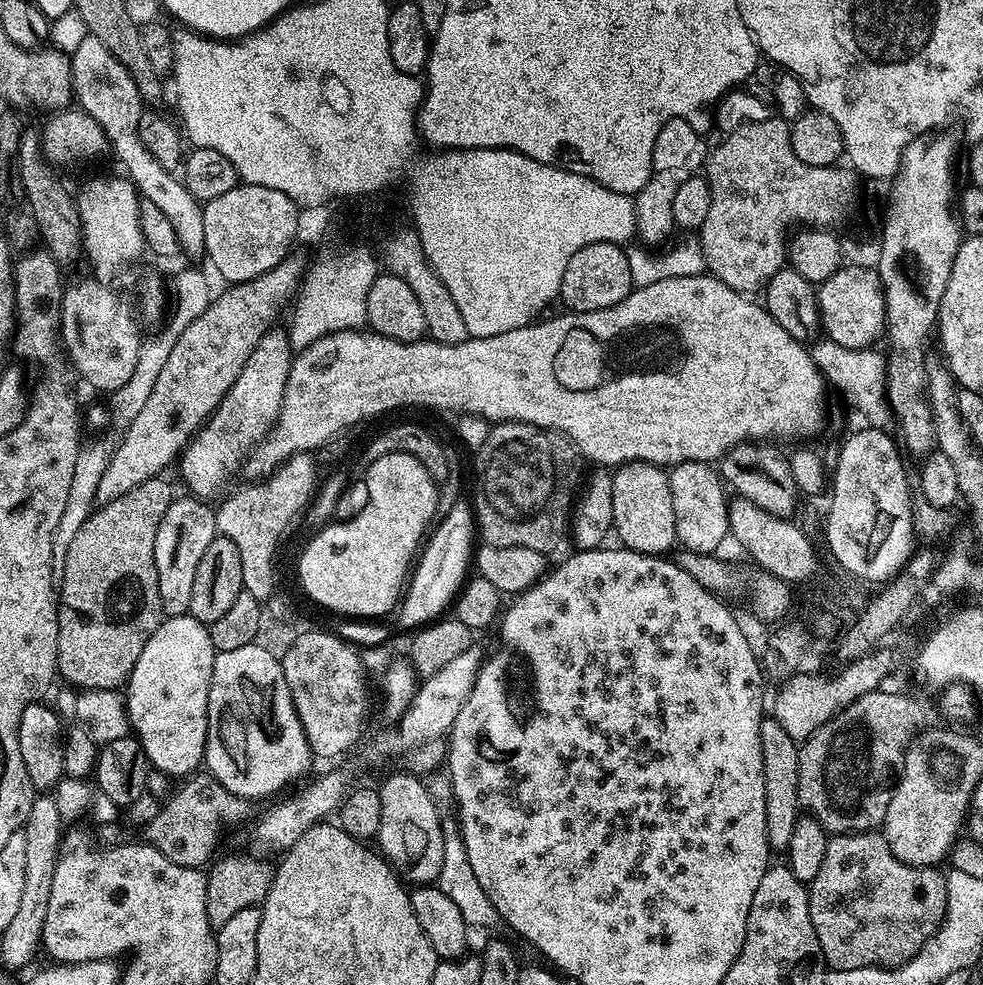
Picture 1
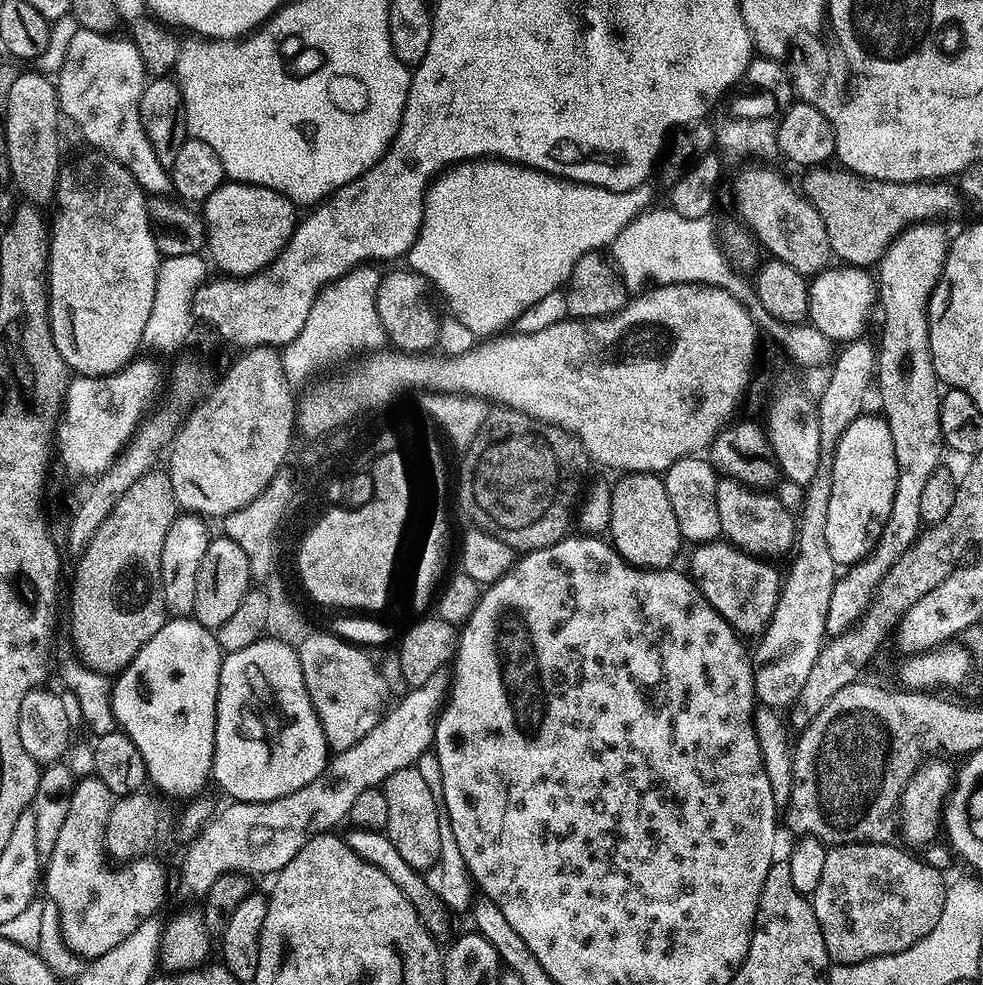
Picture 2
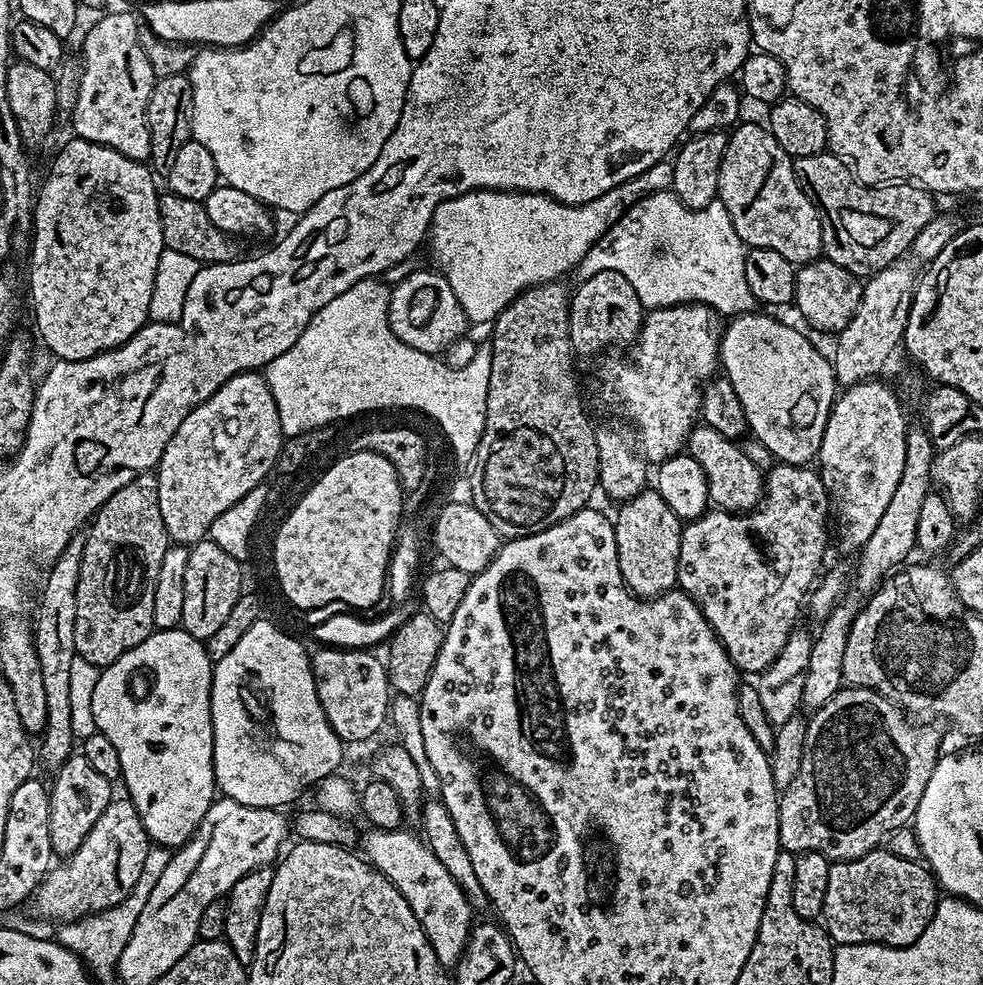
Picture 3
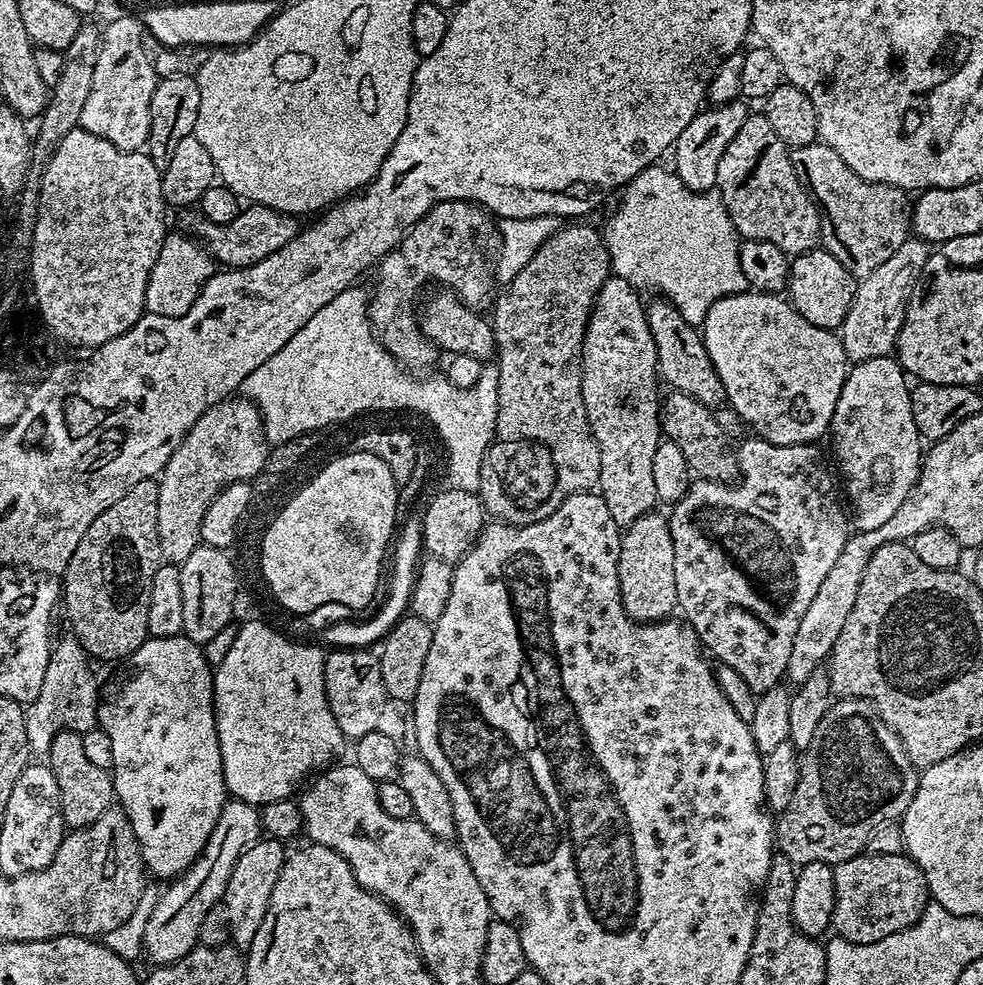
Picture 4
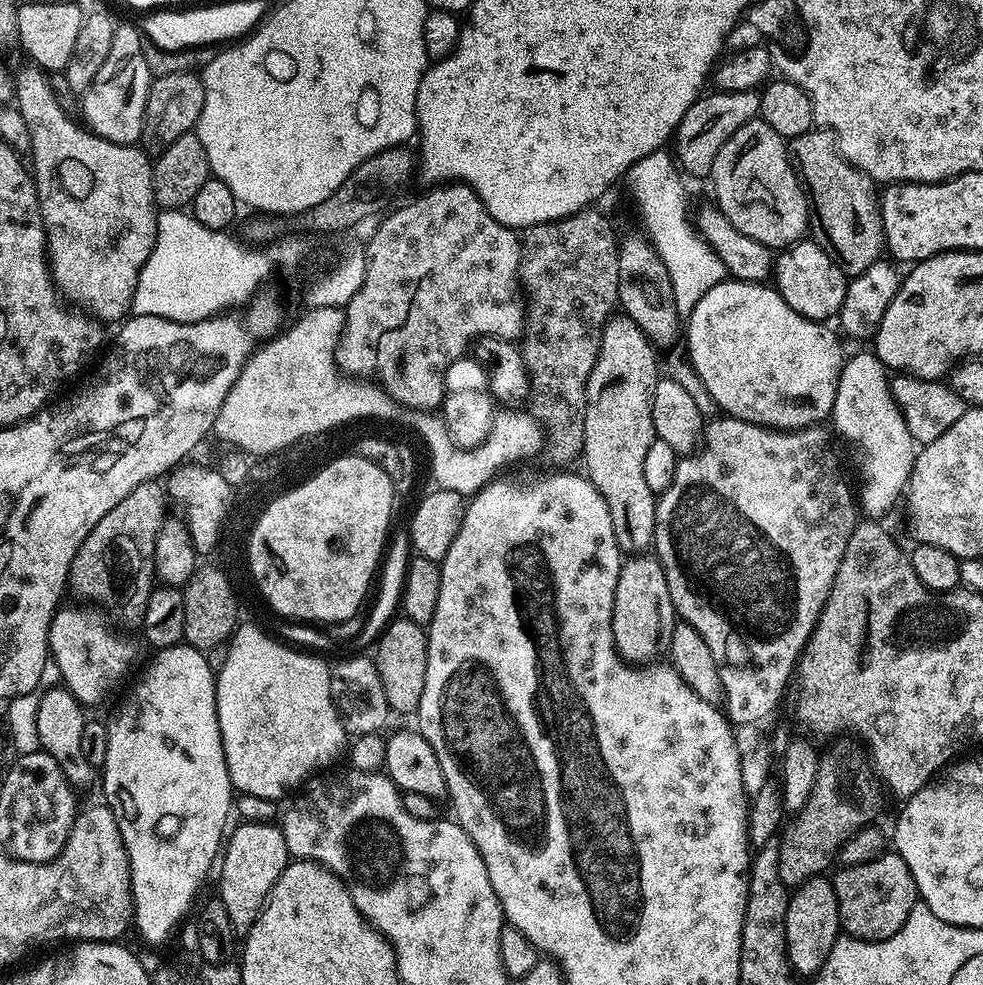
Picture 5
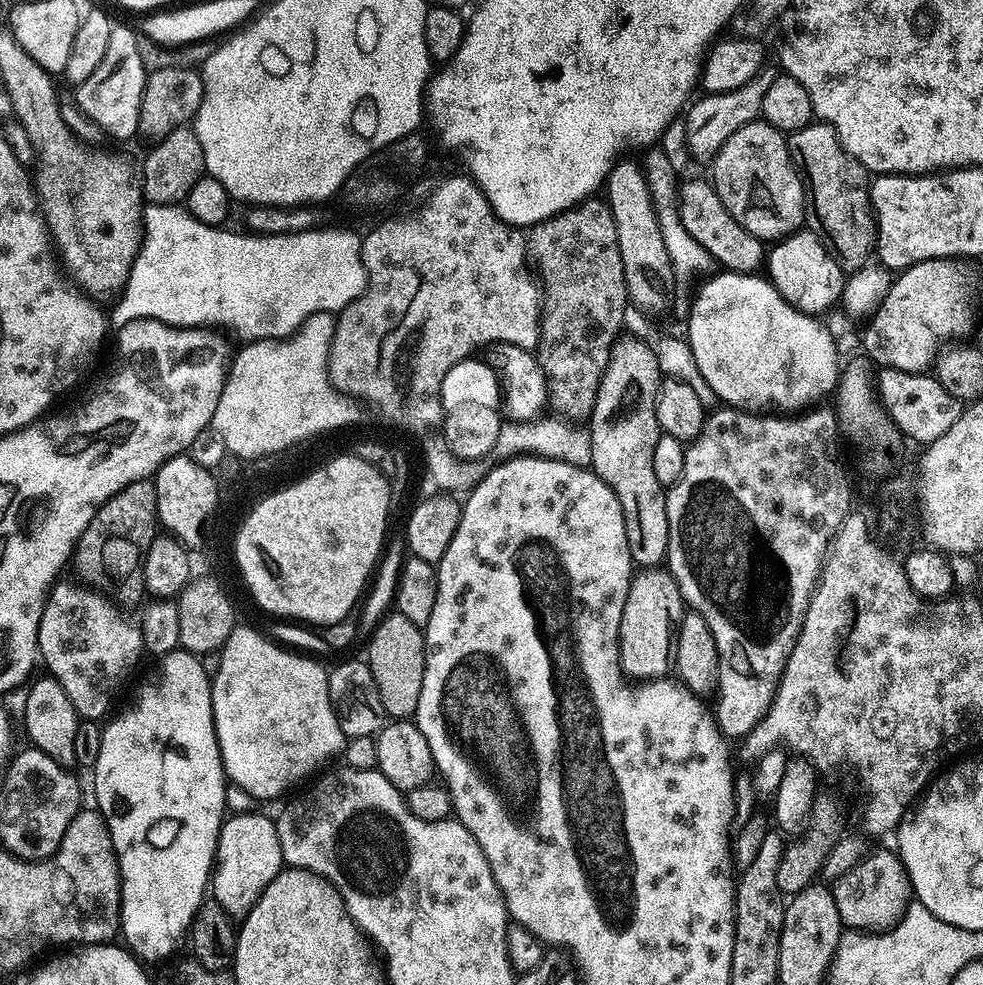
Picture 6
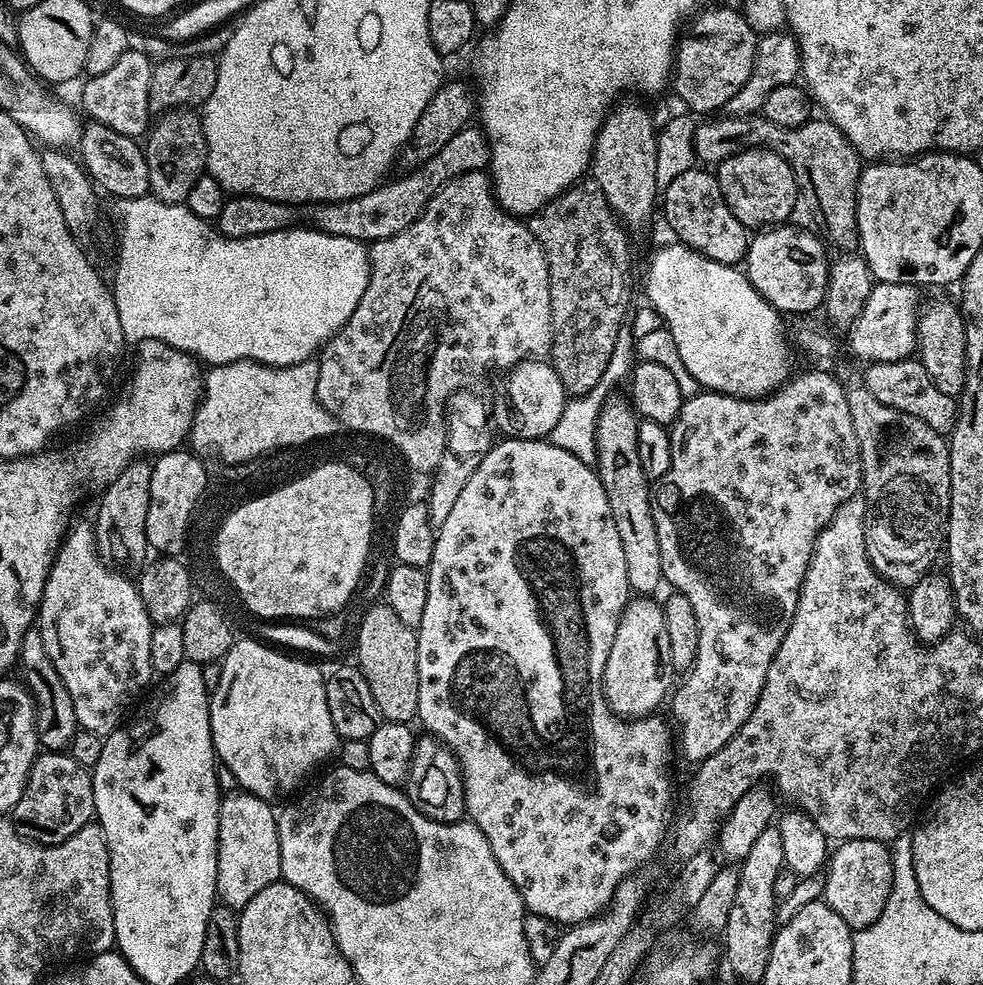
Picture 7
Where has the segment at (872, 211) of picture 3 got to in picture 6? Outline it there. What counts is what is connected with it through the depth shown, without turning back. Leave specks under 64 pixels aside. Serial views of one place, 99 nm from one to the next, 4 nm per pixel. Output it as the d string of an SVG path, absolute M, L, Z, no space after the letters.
M823 122L807 124L802 130L791 133L787 137L789 157L793 166L800 173L806 192L804 215L807 227L824 245L840 267L855 270L873 255L876 247L876 218L872 214L872 198L870 195L870 173L860 165L843 146L840 145L838 134Z

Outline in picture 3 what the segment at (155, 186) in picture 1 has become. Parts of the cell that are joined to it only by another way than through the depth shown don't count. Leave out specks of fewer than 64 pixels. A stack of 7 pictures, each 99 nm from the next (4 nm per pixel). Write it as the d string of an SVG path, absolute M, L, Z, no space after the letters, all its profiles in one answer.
M128 12L104 16L84 36L84 62L79 65L77 100L70 113L77 137L118 150L131 160L141 162L150 157L148 103L154 77L146 54L138 42L141 25Z

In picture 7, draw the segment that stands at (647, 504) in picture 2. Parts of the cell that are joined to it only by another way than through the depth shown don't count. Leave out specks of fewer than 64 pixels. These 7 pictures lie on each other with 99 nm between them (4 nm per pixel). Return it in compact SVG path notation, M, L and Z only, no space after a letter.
M636 594L629 599L626 607L620 610L618 630L614 634L614 646L610 646L610 654L606 658L604 671L604 697L608 708L616 716L625 718L643 718L657 711L660 703L667 701L674 680L670 675L670 639L666 632L664 606L659 599L648 594Z

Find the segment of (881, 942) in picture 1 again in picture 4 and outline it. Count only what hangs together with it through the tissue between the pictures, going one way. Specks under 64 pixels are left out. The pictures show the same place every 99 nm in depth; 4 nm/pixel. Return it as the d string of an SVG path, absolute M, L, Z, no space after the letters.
M863 853L833 867L833 931L843 940L869 945L909 928L930 903L926 878L911 856Z

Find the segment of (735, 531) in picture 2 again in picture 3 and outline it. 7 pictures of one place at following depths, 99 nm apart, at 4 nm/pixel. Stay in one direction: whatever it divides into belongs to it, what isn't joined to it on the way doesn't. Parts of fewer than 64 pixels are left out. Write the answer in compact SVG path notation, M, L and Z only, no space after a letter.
M701 423L688 435L687 455L702 466L708 479L708 498L717 509L743 514L760 507L764 498L765 473L739 448L739 443L727 440L709 424Z

